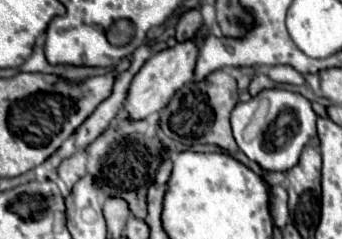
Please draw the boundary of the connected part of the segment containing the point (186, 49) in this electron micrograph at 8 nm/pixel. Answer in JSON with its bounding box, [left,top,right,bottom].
[125,40,197,122]

